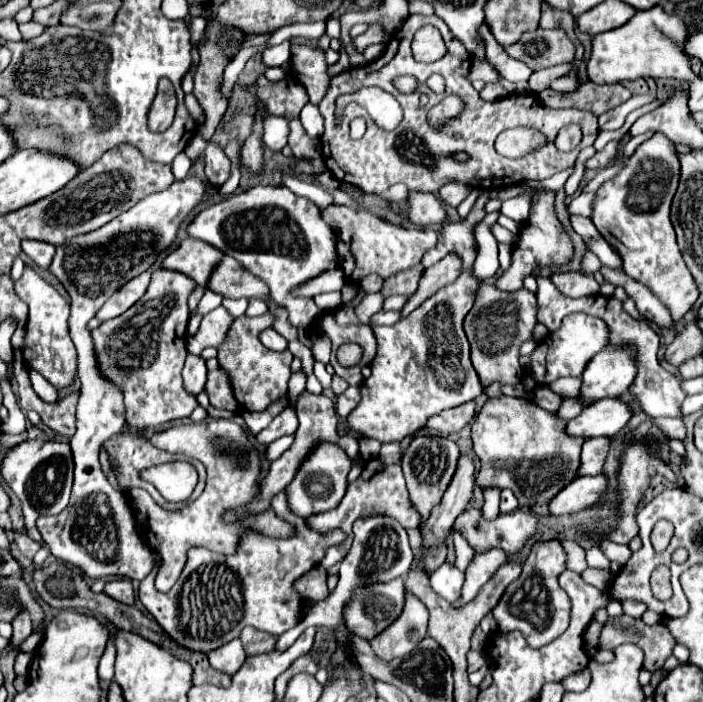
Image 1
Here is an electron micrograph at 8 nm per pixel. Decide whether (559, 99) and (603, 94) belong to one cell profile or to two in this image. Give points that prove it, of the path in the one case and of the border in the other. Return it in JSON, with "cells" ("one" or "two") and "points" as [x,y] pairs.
{"cells":"one","points":[[581,96]]}

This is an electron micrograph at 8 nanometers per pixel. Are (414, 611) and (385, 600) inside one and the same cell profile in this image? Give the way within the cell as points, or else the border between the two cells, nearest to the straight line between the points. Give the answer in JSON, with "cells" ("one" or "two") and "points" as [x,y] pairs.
{"cells":"two","points":[[369,640],[382,633],[384,629],[391,625],[391,622],[396,621],[397,616],[402,614],[407,592]]}

